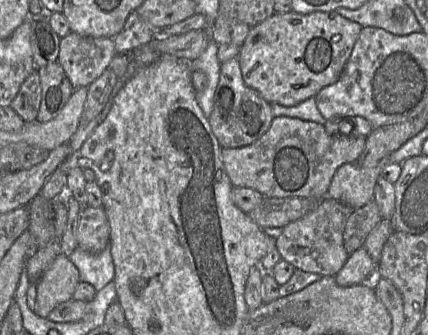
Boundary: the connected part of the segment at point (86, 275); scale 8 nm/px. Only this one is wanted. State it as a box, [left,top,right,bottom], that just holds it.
[68,246,115,292]

